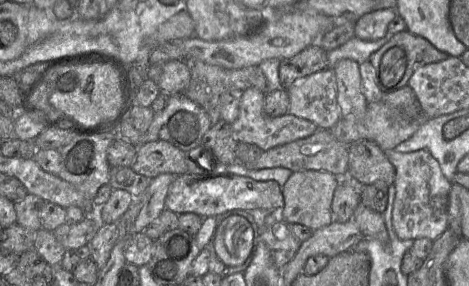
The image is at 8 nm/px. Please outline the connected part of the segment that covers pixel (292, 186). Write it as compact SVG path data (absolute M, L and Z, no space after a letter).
M304 171L292 173L282 188L284 207L279 217L288 225L300 224L312 231L322 229L332 223L332 201L338 177L327 172Z

